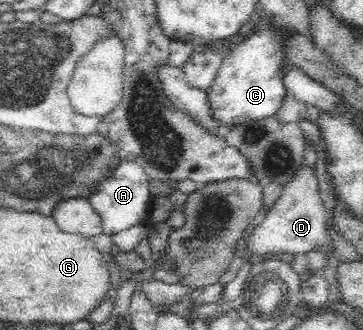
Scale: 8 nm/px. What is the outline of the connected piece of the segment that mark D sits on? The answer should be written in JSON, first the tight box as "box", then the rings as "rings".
{"box":[246,161,341,308],"rings":[[[304,161],[304,164],[299,167],[299,171],[284,185],[279,199],[272,205],[264,220],[255,226],[246,244],[247,249],[255,257],[279,252],[295,256],[302,253],[307,254],[315,249],[328,255],[322,274],[328,281],[330,301],[328,308],[331,308],[335,303],[339,303],[341,297],[339,284],[335,278],[336,267],[341,260],[337,259],[337,256],[331,252],[334,245],[332,245],[328,234],[325,215],[325,205],[319,194],[316,171],[308,167]]]}

